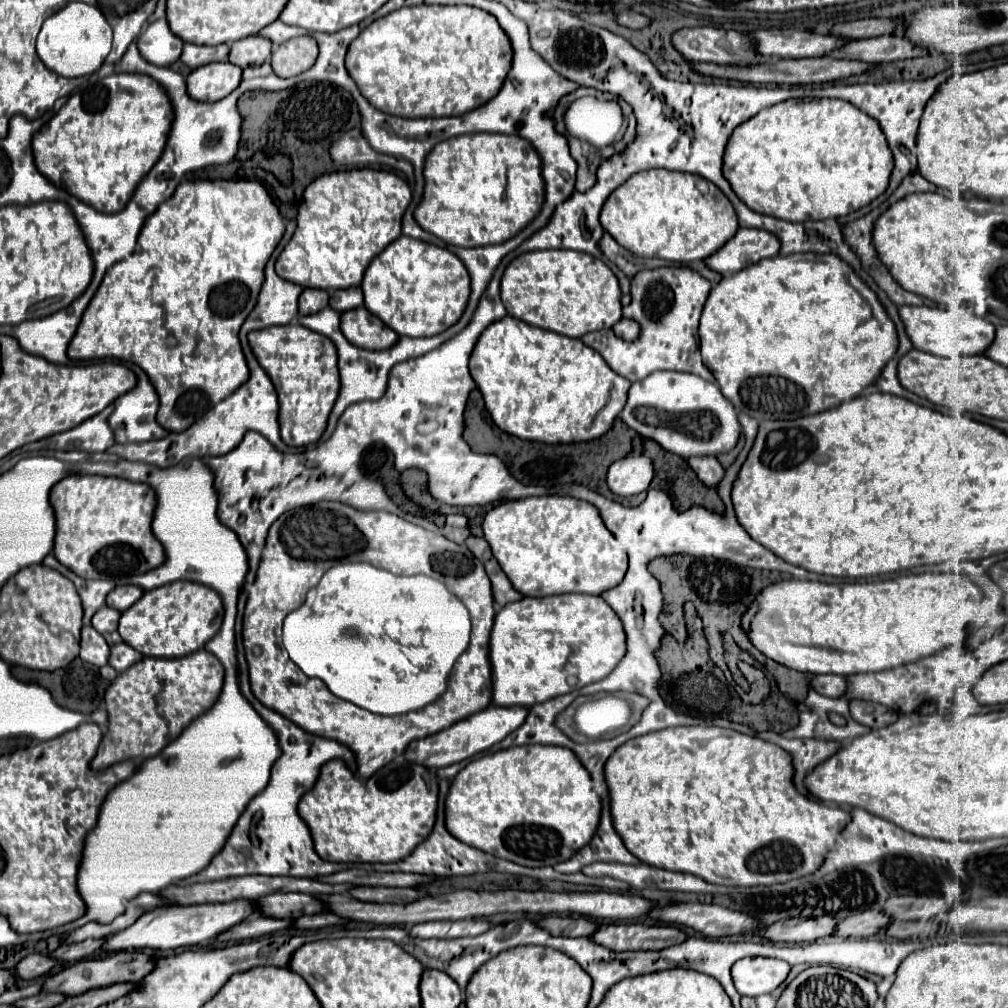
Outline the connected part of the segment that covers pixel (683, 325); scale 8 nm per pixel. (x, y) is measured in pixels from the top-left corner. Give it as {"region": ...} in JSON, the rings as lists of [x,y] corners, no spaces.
{"region":[[[662,267],[644,269],[632,279],[632,303],[624,307],[624,317],[640,323],[642,333],[636,341],[628,343],[614,335],[614,331],[594,331],[584,335],[582,341],[594,347],[604,361],[628,381],[642,381],[652,371],[688,371],[700,375],[706,381],[714,381],[714,375],[706,369],[698,347],[698,319],[704,301],[710,293],[710,281],[700,277],[696,271],[686,267]]]}

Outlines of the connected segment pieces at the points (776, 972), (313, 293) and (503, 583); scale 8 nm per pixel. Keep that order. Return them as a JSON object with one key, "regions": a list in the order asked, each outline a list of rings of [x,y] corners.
{"regions":[[[[744,957],[732,967],[732,979],[738,993],[748,997],[772,993],[786,981],[788,973],[790,965],[786,961],[768,957]]],[[[304,289],[300,295],[300,315],[314,315],[328,307],[330,295],[324,289]]],[[[496,559],[486,561],[484,567],[486,567],[486,573],[488,573],[490,581],[492,581],[492,591],[494,591],[494,597],[496,597],[496,599],[494,599],[496,609],[502,609],[504,605],[508,605],[508,603],[512,603],[512,601],[518,601],[518,599],[522,597],[522,593],[518,593],[518,591],[512,587],[510,579],[508,579],[506,573],[500,569],[500,565],[498,565]]]]}

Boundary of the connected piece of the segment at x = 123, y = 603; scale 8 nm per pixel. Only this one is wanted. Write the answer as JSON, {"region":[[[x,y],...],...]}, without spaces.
{"region":[[[122,585],[122,587],[116,587],[108,593],[106,605],[114,607],[118,611],[126,611],[128,607],[132,607],[142,597],[142,593],[144,591],[138,585]]]}

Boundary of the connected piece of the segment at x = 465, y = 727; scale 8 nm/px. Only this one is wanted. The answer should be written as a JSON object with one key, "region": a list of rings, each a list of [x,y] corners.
{"region":[[[490,705],[484,711],[474,713],[466,719],[454,723],[454,727],[448,727],[446,731],[440,731],[438,735],[430,735],[422,741],[410,743],[410,747],[406,749],[404,755],[406,755],[406,759],[410,759],[414,763],[422,763],[426,767],[448,767],[452,763],[464,761],[464,759],[500,743],[506,735],[516,731],[526,721],[526,715],[528,715],[526,707],[496,707],[496,705]]]}

